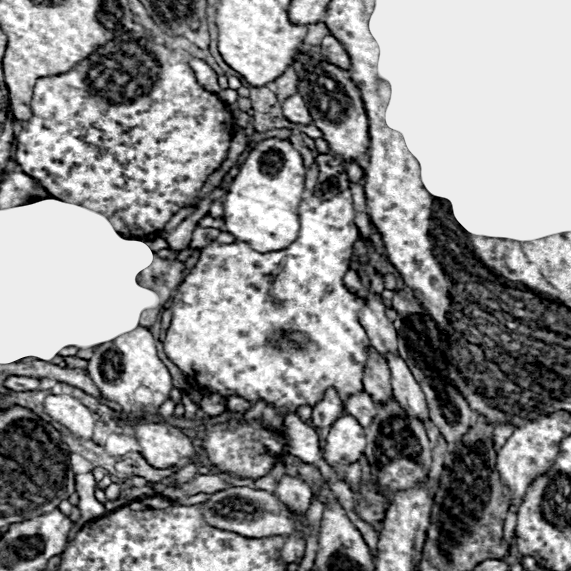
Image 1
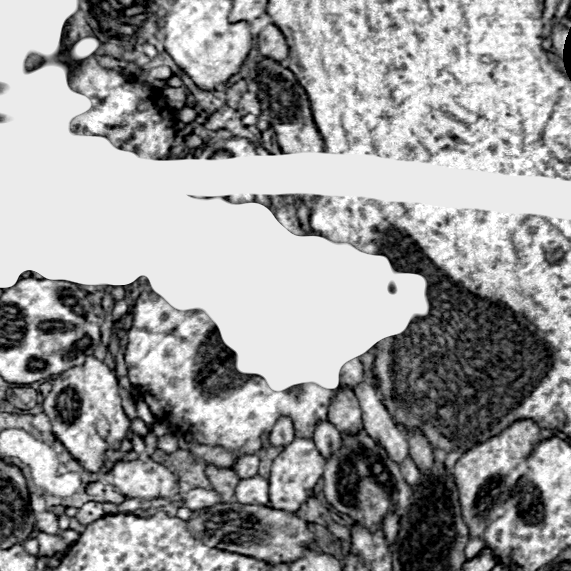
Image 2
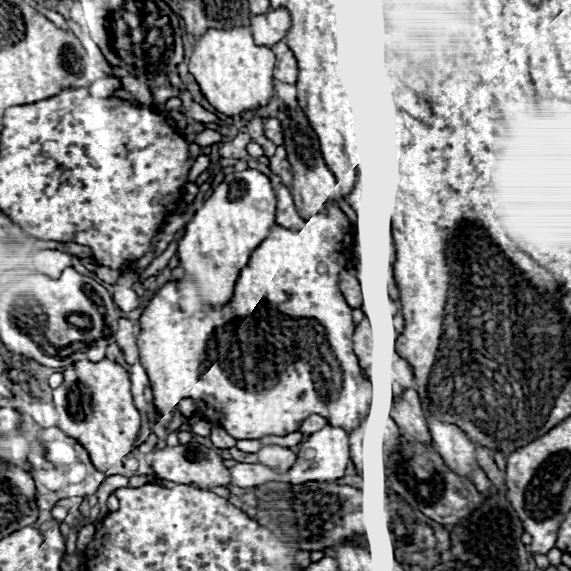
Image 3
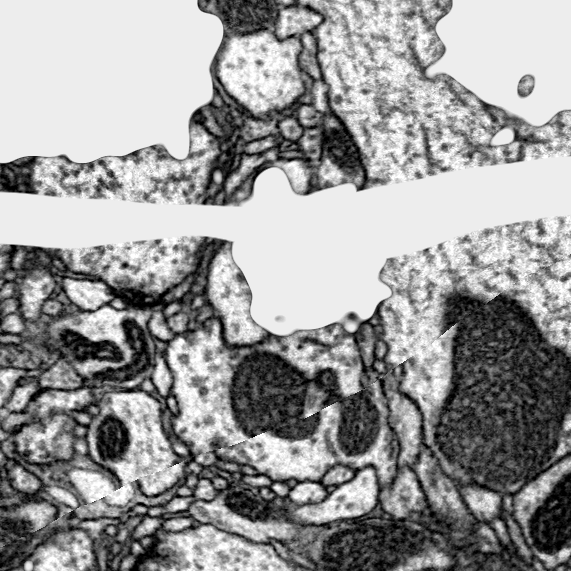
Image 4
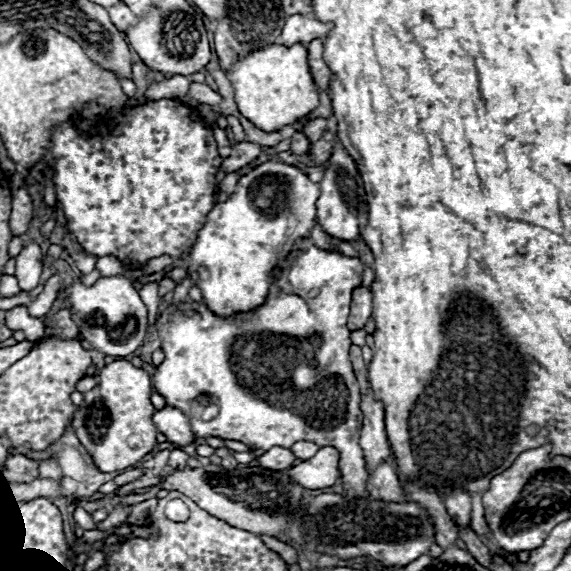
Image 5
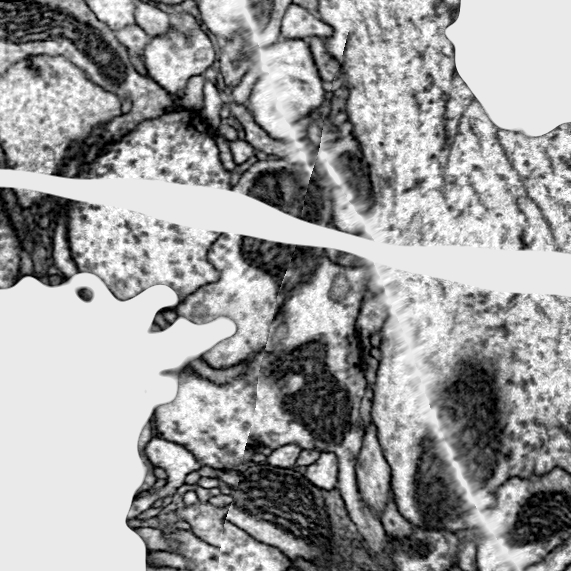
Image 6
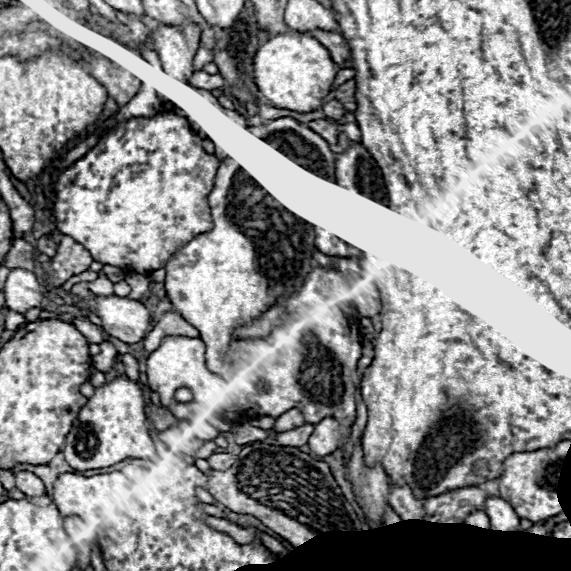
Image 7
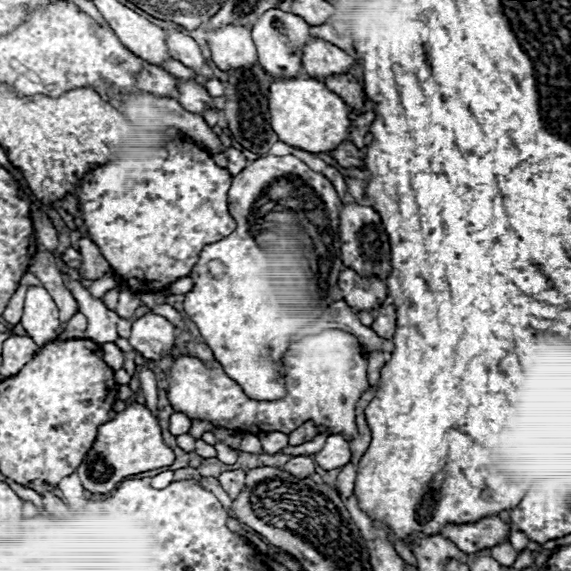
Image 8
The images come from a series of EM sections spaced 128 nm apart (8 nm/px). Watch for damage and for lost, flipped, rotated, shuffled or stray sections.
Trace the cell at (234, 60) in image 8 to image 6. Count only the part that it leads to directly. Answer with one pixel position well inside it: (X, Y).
(223, 4)

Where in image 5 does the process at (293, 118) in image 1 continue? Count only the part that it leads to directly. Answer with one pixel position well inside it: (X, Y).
(314, 129)

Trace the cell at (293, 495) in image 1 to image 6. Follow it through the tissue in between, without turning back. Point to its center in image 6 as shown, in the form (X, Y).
(286, 456)

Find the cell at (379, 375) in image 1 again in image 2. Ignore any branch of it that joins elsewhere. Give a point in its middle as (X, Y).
(345, 414)

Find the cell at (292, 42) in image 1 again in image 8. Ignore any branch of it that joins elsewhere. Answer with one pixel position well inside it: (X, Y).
(305, 114)

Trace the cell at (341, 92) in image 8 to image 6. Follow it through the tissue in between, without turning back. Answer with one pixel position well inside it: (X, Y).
(329, 68)

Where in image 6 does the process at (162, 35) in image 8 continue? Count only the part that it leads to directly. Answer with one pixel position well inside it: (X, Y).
(113, 6)

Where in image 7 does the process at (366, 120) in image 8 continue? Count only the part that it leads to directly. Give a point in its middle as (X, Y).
(345, 93)

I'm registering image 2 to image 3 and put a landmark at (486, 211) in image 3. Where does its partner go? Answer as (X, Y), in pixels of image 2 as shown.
(423, 238)

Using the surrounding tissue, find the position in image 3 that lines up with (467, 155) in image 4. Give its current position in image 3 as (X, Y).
(490, 165)

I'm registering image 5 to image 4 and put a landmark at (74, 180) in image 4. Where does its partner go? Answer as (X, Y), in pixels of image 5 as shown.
(73, 180)

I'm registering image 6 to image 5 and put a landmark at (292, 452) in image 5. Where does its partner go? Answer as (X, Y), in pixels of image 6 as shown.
(297, 458)

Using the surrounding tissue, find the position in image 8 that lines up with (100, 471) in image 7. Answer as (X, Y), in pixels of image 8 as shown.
(116, 482)

